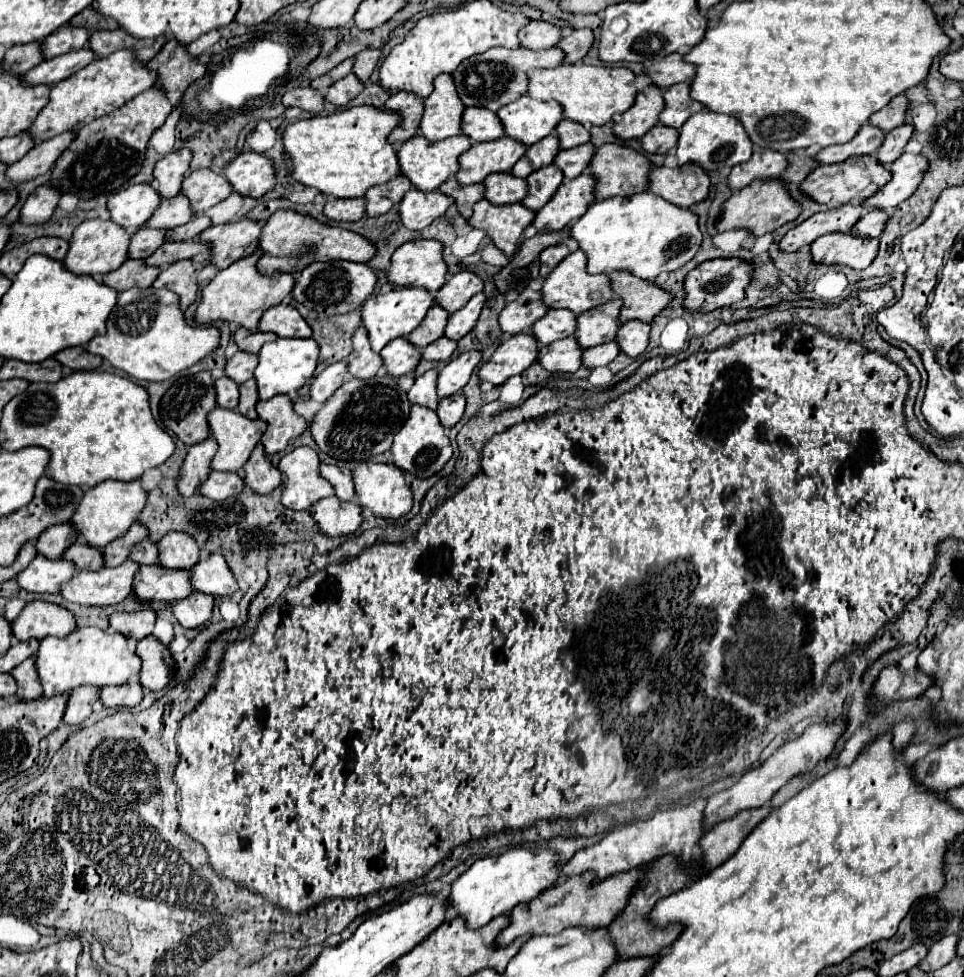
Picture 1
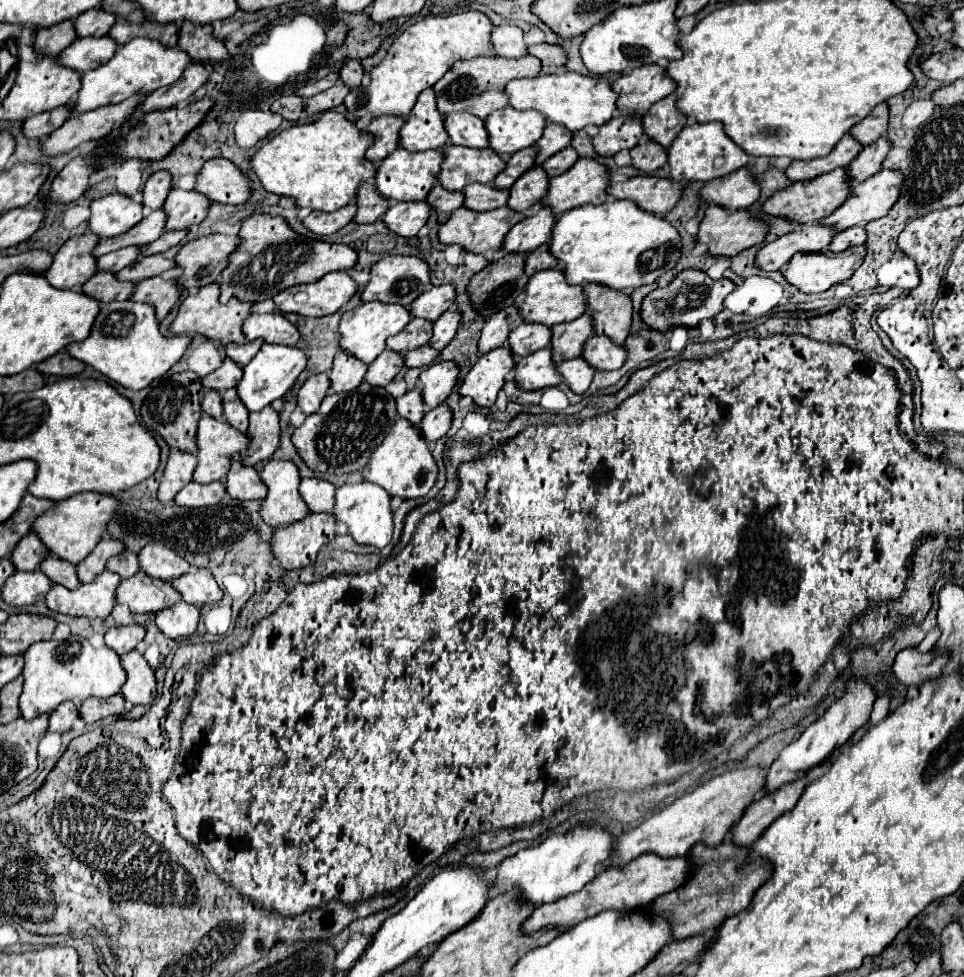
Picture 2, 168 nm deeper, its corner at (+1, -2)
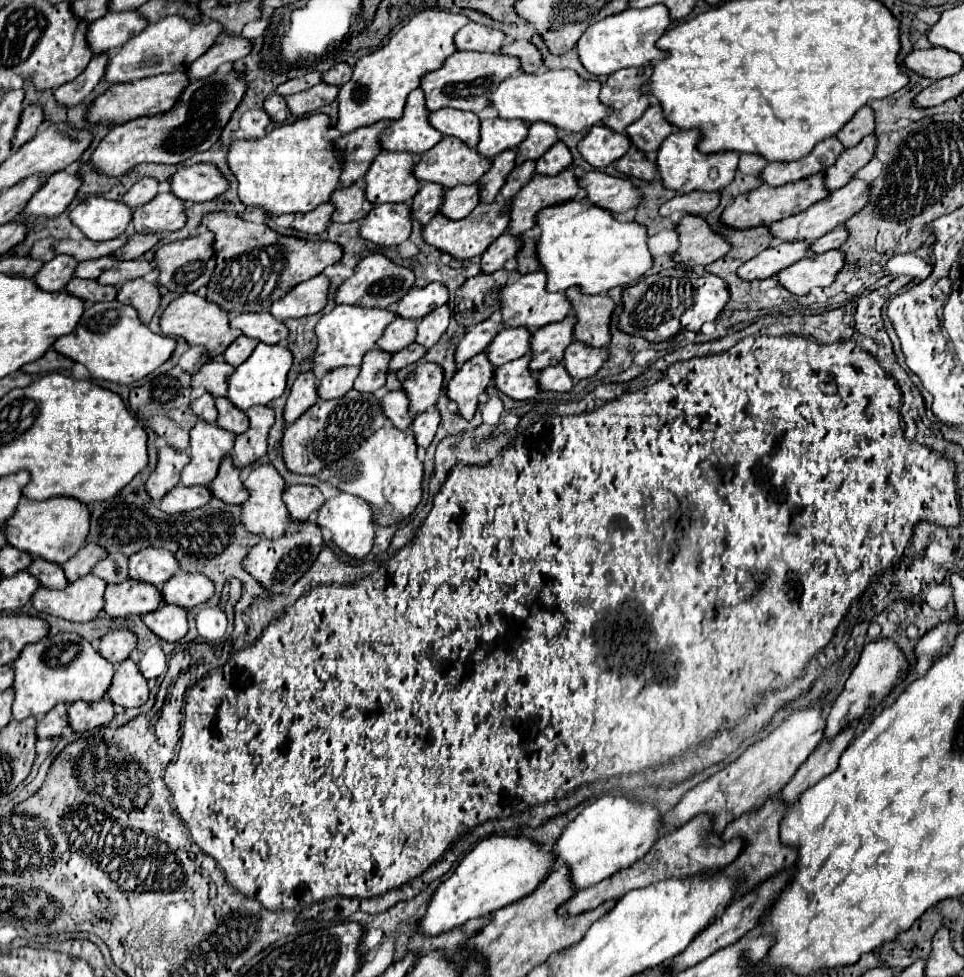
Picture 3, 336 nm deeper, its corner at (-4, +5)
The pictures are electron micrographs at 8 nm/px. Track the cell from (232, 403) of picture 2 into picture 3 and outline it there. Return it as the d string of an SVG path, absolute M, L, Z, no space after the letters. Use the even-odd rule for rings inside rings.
M225 396L215 400L215 408L217 408L217 412L219 412L217 422L215 422L219 428L229 430L229 432L233 432L233 434L237 434L237 436L243 434L243 432L249 428L249 420L247 420L245 412L239 410L239 408L235 408Z

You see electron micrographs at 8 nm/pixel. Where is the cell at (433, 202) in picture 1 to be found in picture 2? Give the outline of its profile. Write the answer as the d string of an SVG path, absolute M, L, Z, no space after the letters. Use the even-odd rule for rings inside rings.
M400 201L392 203L382 221L386 227L402 237L414 237L428 221L432 207L426 201Z

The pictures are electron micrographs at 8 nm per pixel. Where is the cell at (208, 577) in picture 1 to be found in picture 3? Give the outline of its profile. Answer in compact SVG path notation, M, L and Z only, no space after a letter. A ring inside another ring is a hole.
M177 574L165 582L161 596L165 604L175 604L185 610L191 610L213 596L213 582L201 574Z

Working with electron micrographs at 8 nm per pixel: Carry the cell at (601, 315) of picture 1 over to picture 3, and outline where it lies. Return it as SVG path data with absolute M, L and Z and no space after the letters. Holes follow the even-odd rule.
M567 316L561 322L553 322L547 328L539 328L531 334L531 362L529 370L539 372L547 366L559 364L563 360L565 348L573 342L573 316Z

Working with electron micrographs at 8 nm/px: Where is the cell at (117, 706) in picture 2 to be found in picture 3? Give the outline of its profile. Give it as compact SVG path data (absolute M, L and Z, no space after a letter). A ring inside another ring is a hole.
M107 698L99 702L73 702L69 704L67 714L69 714L69 726L77 734L85 734L99 726L105 726L115 716L113 704Z

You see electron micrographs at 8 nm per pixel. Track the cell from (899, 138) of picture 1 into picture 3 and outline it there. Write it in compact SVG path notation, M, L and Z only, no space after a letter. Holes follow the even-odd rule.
M869 134L861 140L861 144L843 150L841 156L835 160L835 164L829 170L825 170L825 188L831 192L845 186L853 178L853 174L873 158L875 144L877 138Z

